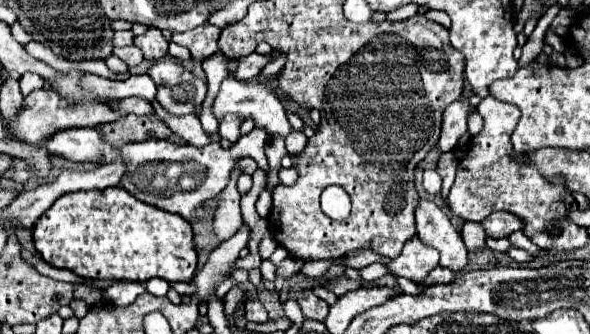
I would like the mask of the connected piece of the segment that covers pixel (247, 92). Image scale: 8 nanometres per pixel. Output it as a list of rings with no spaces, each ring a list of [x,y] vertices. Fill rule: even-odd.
[[[229,60],[227,64],[227,70],[229,70],[229,76],[223,80],[221,84],[221,90],[215,98],[215,104],[213,104],[213,114],[217,116],[217,120],[223,118],[223,114],[239,114],[243,118],[253,118],[255,120],[255,126],[259,128],[265,128],[269,134],[273,136],[287,136],[291,126],[287,122],[287,116],[285,116],[285,108],[277,96],[277,92],[267,86],[267,84],[247,84],[247,82],[241,82],[233,76],[233,72],[237,70],[237,60]]]

